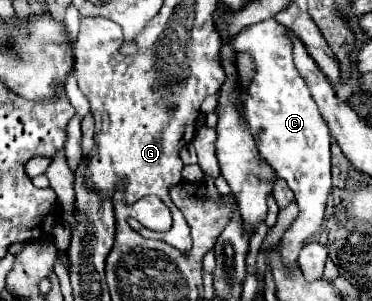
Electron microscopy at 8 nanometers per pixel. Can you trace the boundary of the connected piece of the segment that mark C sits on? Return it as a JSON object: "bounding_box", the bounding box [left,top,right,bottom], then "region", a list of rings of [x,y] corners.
{"bounding_box":[229,19,331,263],"region":[[[267,19],[255,25],[249,25],[247,29],[243,29],[243,33],[239,33],[237,37],[233,37],[229,41],[229,45],[237,51],[237,53],[247,53],[251,55],[253,63],[255,63],[255,75],[245,91],[245,119],[247,125],[257,141],[259,153],[261,157],[275,169],[275,173],[279,177],[283,177],[289,185],[289,189],[295,193],[295,199],[299,203],[299,217],[291,223],[291,227],[285,231],[283,235],[283,243],[281,243],[281,255],[287,263],[295,263],[299,257],[299,249],[305,245],[305,241],[309,237],[315,235],[315,231],[319,229],[321,221],[323,221],[323,213],[325,213],[325,201],[327,195],[331,191],[331,133],[323,121],[323,117],[317,113],[317,105],[309,95],[309,89],[305,87],[303,79],[299,77],[293,61],[291,61],[291,45],[287,45],[287,35],[283,33],[283,25],[277,23],[275,19]]]}

